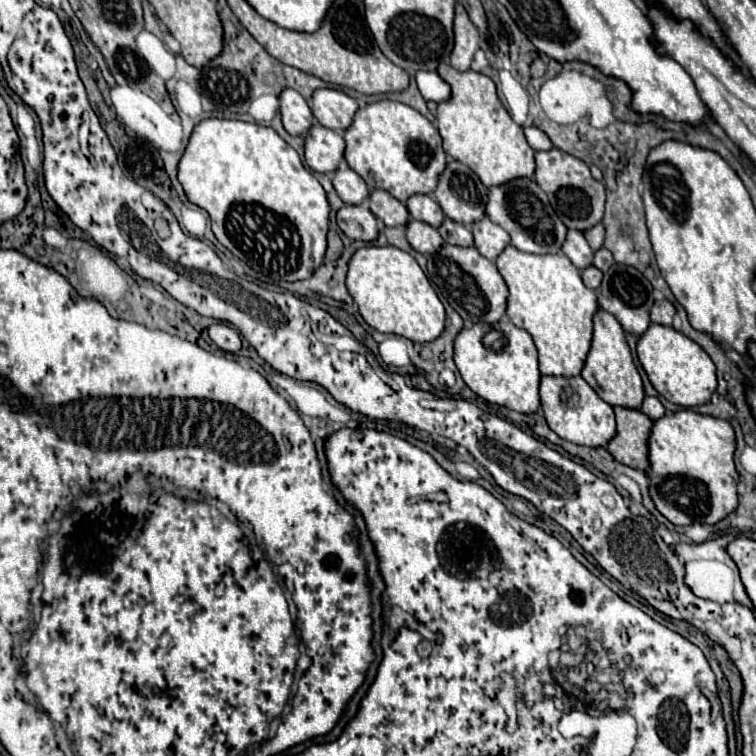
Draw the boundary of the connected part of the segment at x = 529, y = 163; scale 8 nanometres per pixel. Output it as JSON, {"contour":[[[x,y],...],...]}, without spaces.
{"contour":[[[440,63],[436,73],[450,85],[450,99],[438,103],[436,125],[442,135],[444,151],[468,165],[486,187],[502,185],[516,177],[534,175],[534,149],[528,145],[520,125],[512,121],[504,105],[496,95],[496,85],[488,75],[468,71],[456,71],[446,63]]]}

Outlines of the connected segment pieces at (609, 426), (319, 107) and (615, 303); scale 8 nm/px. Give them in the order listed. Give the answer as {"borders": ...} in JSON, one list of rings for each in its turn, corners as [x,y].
{"borders":[[[[542,375],[540,403],[548,427],[564,441],[572,441],[576,445],[588,445],[588,447],[602,447],[616,433],[612,407],[606,401],[602,401],[580,375],[576,377]]],[[[316,89],[312,95],[312,113],[316,121],[338,133],[348,129],[356,109],[358,103],[338,89]]],[[[614,263],[602,279],[602,285],[596,289],[596,297],[598,297],[598,305],[600,309],[612,313],[618,323],[624,327],[624,331],[640,337],[648,325],[650,325],[650,307],[654,303],[654,295],[652,295],[652,285],[650,281],[634,267],[628,265],[618,265]]]]}

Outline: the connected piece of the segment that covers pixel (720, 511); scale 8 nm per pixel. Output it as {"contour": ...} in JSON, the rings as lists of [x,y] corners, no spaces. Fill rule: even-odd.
{"contour":[[[680,409],[654,421],[648,437],[648,491],[656,509],[674,525],[718,523],[738,507],[734,429],[726,419]]]}

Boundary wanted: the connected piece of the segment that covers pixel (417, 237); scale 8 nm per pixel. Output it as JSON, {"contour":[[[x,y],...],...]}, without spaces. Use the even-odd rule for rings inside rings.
{"contour":[[[414,219],[406,223],[406,239],[418,253],[434,253],[444,243],[436,227]]]}

